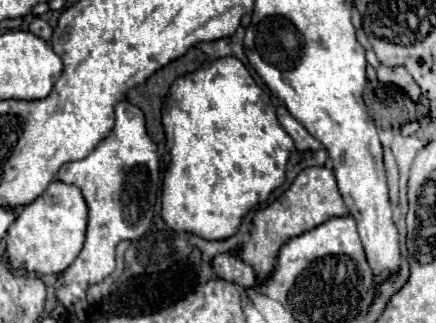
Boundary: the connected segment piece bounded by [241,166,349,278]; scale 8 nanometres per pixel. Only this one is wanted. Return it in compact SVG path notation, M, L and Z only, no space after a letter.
M309 166L299 172L299 176L293 180L291 188L283 196L279 196L273 204L269 204L267 208L259 210L253 216L253 226L257 232L253 234L253 240L249 240L243 246L241 260L247 262L249 266L253 266L253 270L257 272L259 278L267 278L275 268L275 258L277 258L279 248L287 240L291 240L307 230L313 230L315 226L327 222L329 218L347 216L347 214L349 214L349 210L347 210L345 202L341 200L333 170L327 166Z

